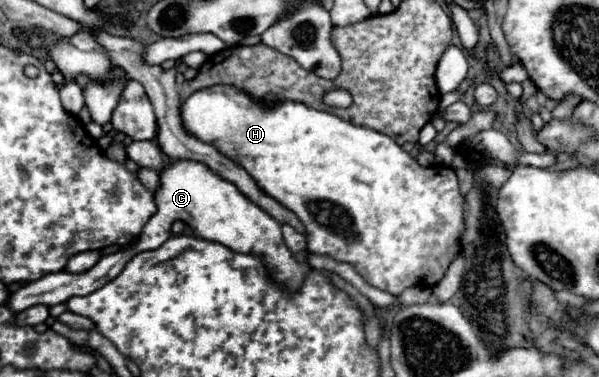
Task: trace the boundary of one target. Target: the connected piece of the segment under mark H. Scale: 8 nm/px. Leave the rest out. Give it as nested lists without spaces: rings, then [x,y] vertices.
[[[215,84],[211,88],[203,88],[193,92],[189,98],[185,98],[181,102],[181,124],[183,128],[195,136],[197,140],[205,142],[205,144],[213,144],[223,156],[231,158],[233,162],[237,162],[241,168],[245,168],[249,172],[249,176],[257,182],[257,186],[271,198],[279,200],[285,208],[289,208],[291,212],[295,212],[299,216],[299,220],[305,224],[307,228],[307,250],[317,252],[317,254],[327,254],[333,256],[339,262],[349,262],[357,268],[357,272],[375,288],[385,290],[393,296],[399,296],[403,292],[403,288],[409,286],[435,286],[447,272],[447,266],[451,260],[455,260],[457,256],[461,256],[461,232],[463,232],[463,216],[465,216],[465,200],[463,194],[459,192],[459,184],[457,184],[457,176],[453,172],[453,168],[445,168],[445,166],[429,166],[423,168],[417,164],[415,158],[411,158],[393,138],[375,132],[371,128],[363,128],[363,126],[355,126],[347,120],[341,120],[335,114],[329,112],[321,112],[321,110],[313,110],[307,108],[301,102],[291,102],[291,100],[283,100],[283,102],[275,102],[275,104],[267,104],[261,100],[255,100],[251,94],[243,92],[241,88],[229,86],[229,84]]]

